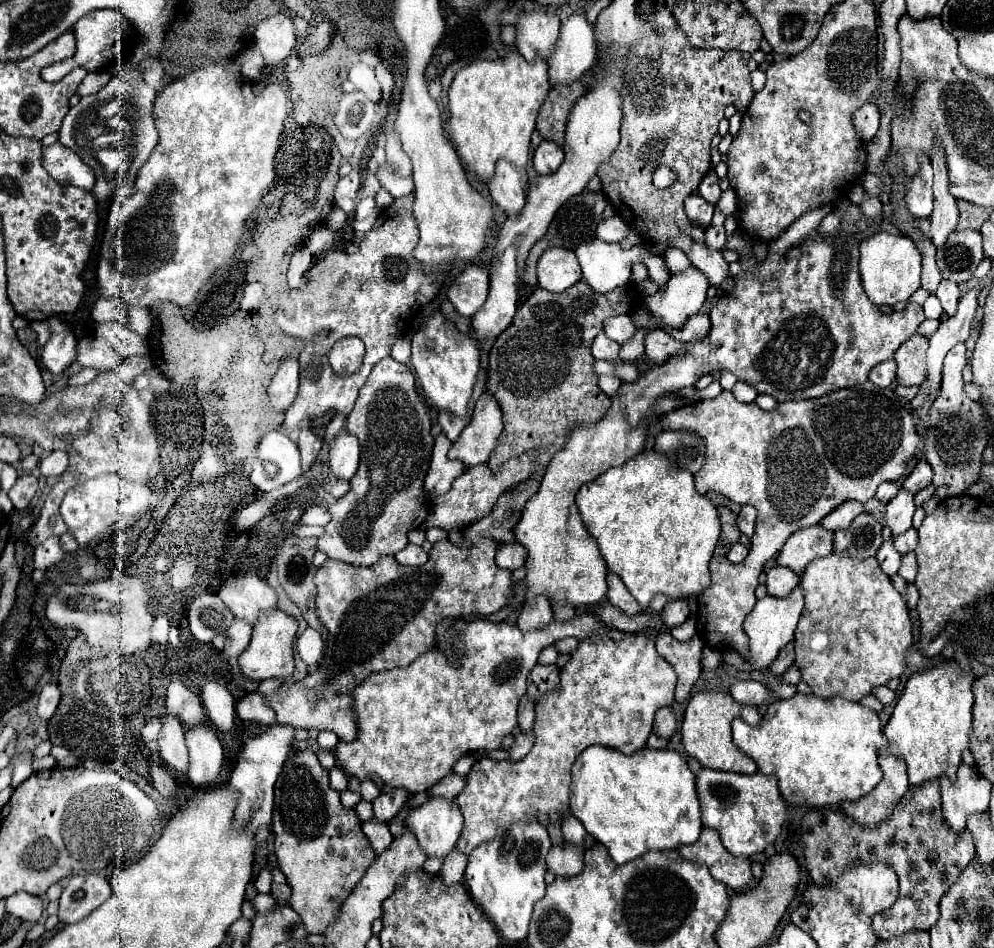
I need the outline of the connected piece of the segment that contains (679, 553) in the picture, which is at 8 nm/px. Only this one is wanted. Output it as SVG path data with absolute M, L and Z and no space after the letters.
M647 450L623 466L611 468L597 480L585 484L577 492L577 508L589 534L597 540L599 550L607 562L607 568L623 580L627 590L635 596L641 610L649 610L653 594L665 594L669 598L697 596L711 584L709 560L717 544L721 522L713 502L699 494L693 486L693 474L679 466L673 466L665 454Z

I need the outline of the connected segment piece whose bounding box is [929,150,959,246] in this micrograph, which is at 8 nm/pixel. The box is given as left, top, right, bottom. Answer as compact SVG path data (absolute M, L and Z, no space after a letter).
M935 150L931 158L933 170L935 170L935 182L933 182L933 194L935 194L935 208L931 214L931 240L935 246L943 246L947 236L955 230L959 220L959 210L955 198L949 194L949 180L947 180L947 168L945 168L945 154L941 150Z

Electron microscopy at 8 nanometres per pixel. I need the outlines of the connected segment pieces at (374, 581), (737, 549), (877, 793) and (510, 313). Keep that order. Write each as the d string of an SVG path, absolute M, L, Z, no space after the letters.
M531 474L531 480L527 484L517 486L513 492L507 492L499 498L495 510L471 526L465 528L465 544L455 546L449 540L437 542L433 550L429 552L429 562L419 568L399 566L393 556L383 556L375 566L369 568L353 568L339 560L325 560L325 564L315 574L317 584L317 616L321 624L327 628L329 638L325 644L325 656L319 664L317 672L311 672L301 682L295 682L295 686L281 686L277 690L271 690L265 696L267 706L273 708L277 714L277 724L303 728L303 730L331 730L339 736L343 742L353 742L359 734L355 710L353 710L353 690L371 674L403 668L409 666L413 660L417 660L421 654L431 652L437 648L437 626L445 620L459 620L461 616L483 616L483 614L495 614L501 608L509 604L513 598L513 576L509 570L501 570L495 564L495 542L481 536L487 526L493 526L497 520L507 518L509 514L517 514L525 502L537 492L541 474Z
M735 544L735 546L731 546L731 550L729 550L729 554L727 554L727 560L731 562L731 564L741 564L745 558L747 558L747 548L743 546L743 544Z
M879 756L879 766L883 770L883 780L871 790L871 794L855 800L855 802L843 802L841 808L847 816L855 818L861 826L875 826L883 820L887 820L897 806L897 802L903 798L903 794L909 790L907 782L907 766L903 758L899 756Z
M507 248L491 268L491 290L483 308L473 316L473 328L479 338L497 338L517 312L515 284L515 248Z

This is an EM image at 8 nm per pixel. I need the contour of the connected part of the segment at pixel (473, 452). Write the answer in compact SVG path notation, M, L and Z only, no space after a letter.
M483 392L475 404L469 426L465 426L461 436L453 442L449 458L461 460L467 468L487 464L501 430L501 408L489 392Z

